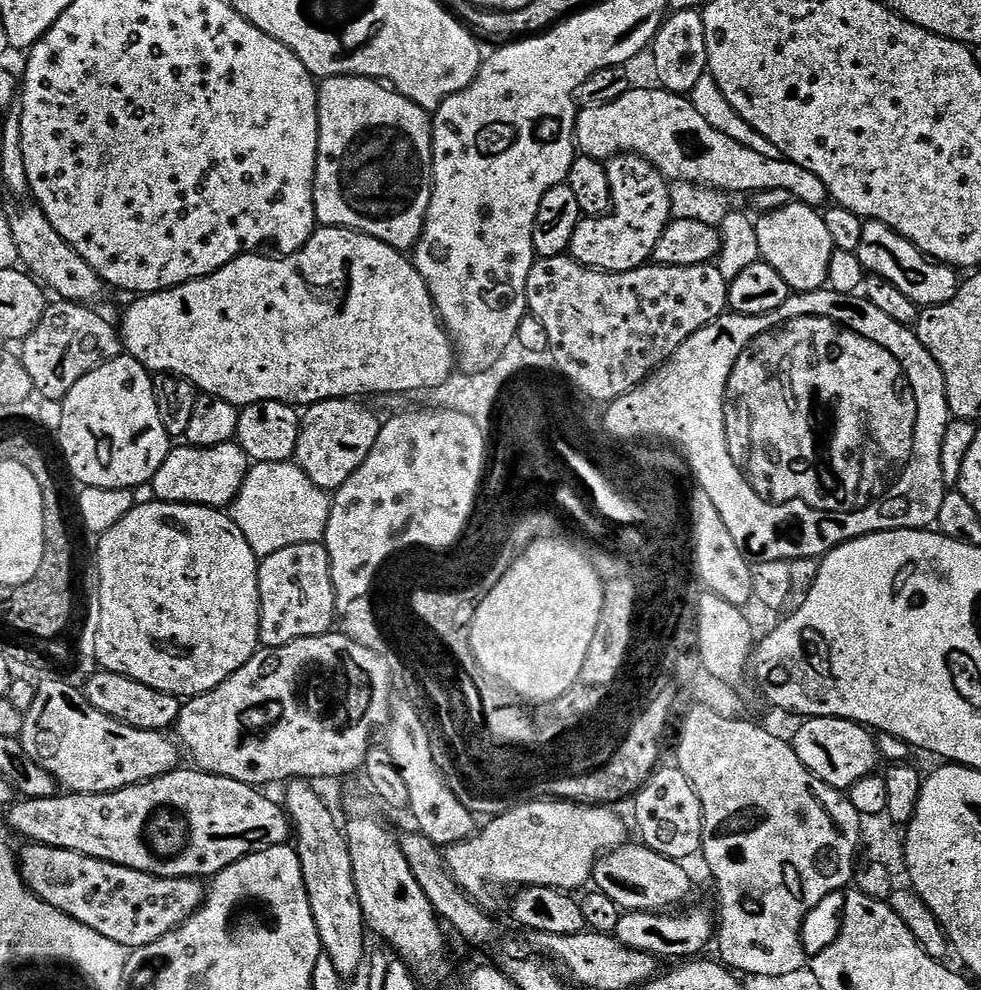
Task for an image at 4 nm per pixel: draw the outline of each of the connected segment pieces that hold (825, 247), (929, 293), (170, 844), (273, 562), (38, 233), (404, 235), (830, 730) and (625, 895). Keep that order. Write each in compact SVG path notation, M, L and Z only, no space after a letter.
M793 202L785 208L765 212L760 218L761 220L755 221L760 247L759 259L774 266L774 270L778 270L782 278L786 278L793 293L821 291L828 283L828 271L834 249L823 215L807 204Z
M870 220L864 224L858 255L865 273L886 278L886 282L894 282L894 286L898 286L898 290L902 290L906 298L918 305L924 300L945 304L950 302L950 298L954 298L958 287L957 269L936 263L922 250L918 250L918 246L902 238L902 234L890 230L890 226L886 226L881 220Z
M199 770L184 771L168 772L145 784L93 796L57 794L41 800L20 798L7 809L8 824L18 835L25 836L25 841L33 844L86 854L162 878L214 878L252 852L289 843L287 811L277 801L276 805L270 797L263 796L259 787Z
M323 543L286 546L278 554L260 560L260 643L266 648L286 646L298 638L333 631L338 613L336 591L330 574L330 558Z
M35 202L27 203L21 208L13 207L8 213L10 230L14 234L14 242L20 255L19 263L35 276L41 285L47 286L49 289L52 287L60 295L57 297L61 301L99 301L101 299L99 296L106 291L104 281L86 262L86 258L82 258L82 254L78 254L78 250L74 250L74 246L70 246L70 242L66 242L66 238L62 238L62 234L58 234L58 230L54 230L50 218L46 218L40 205Z
M330 76L318 88L318 158L316 159L316 177L314 178L314 210L317 225L325 228L354 228L368 236L386 242L391 248L397 248L405 254L415 249L420 235L424 232L426 214L430 210L432 197L432 121L429 113L419 108L413 100L407 100L395 87L378 80L369 80L366 76Z
M814 716L801 724L804 725L797 730L796 737L791 737L792 749L798 754L802 766L831 788L853 788L862 778L877 771L876 736L865 725L833 716Z
M629 842L600 857L594 884L599 891L614 898L624 912L662 912L683 905L680 903L691 894L692 880L684 868L687 867L681 861L666 858L642 842Z

